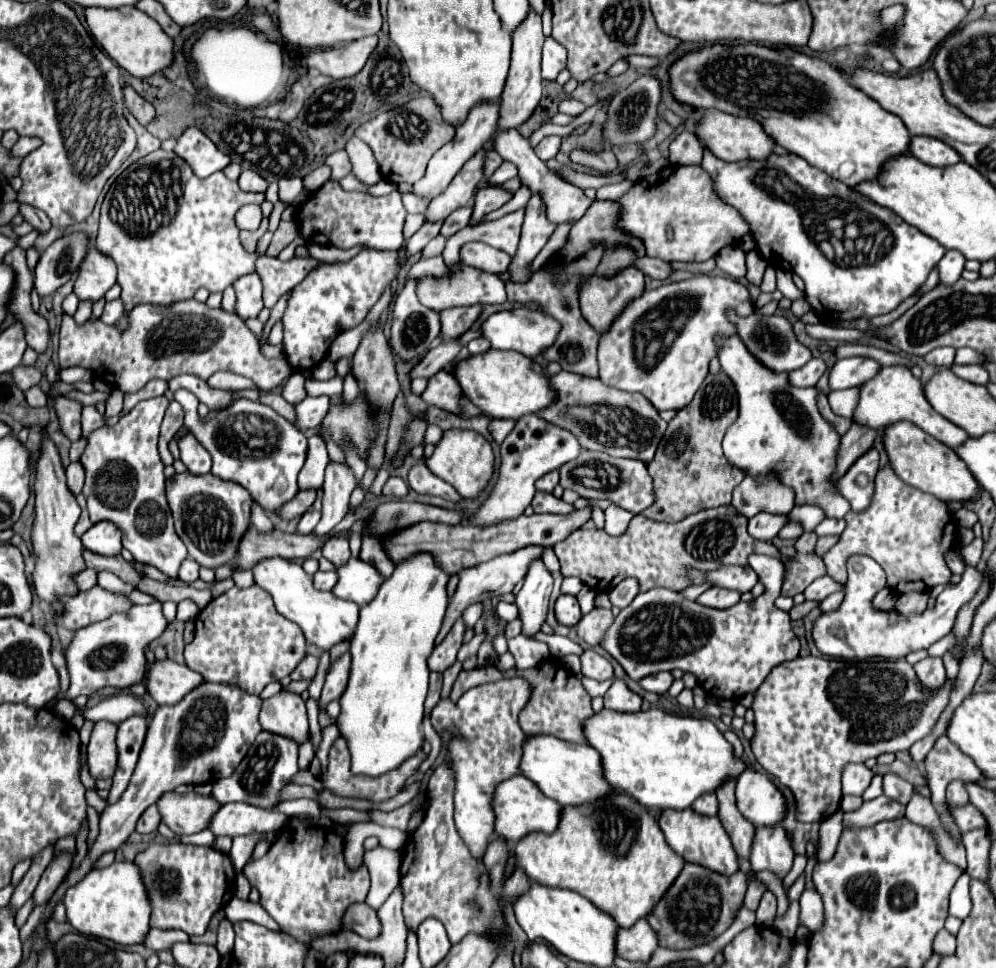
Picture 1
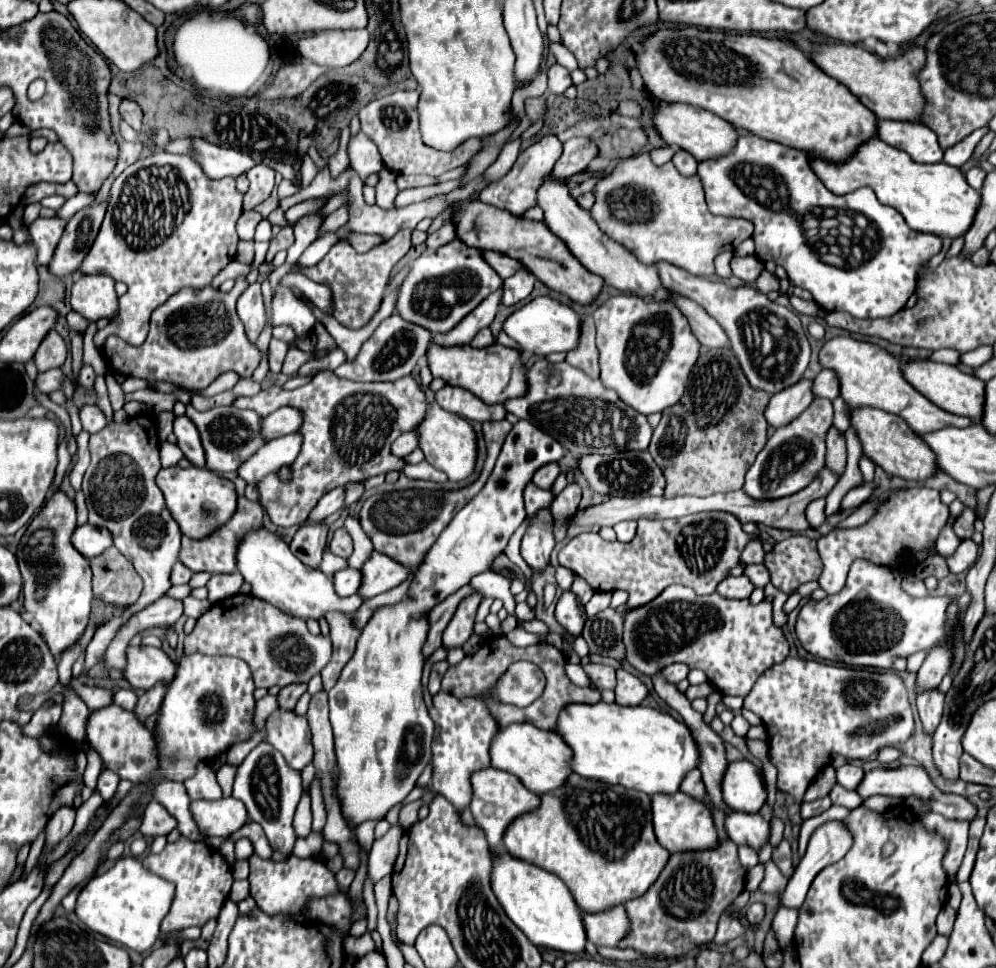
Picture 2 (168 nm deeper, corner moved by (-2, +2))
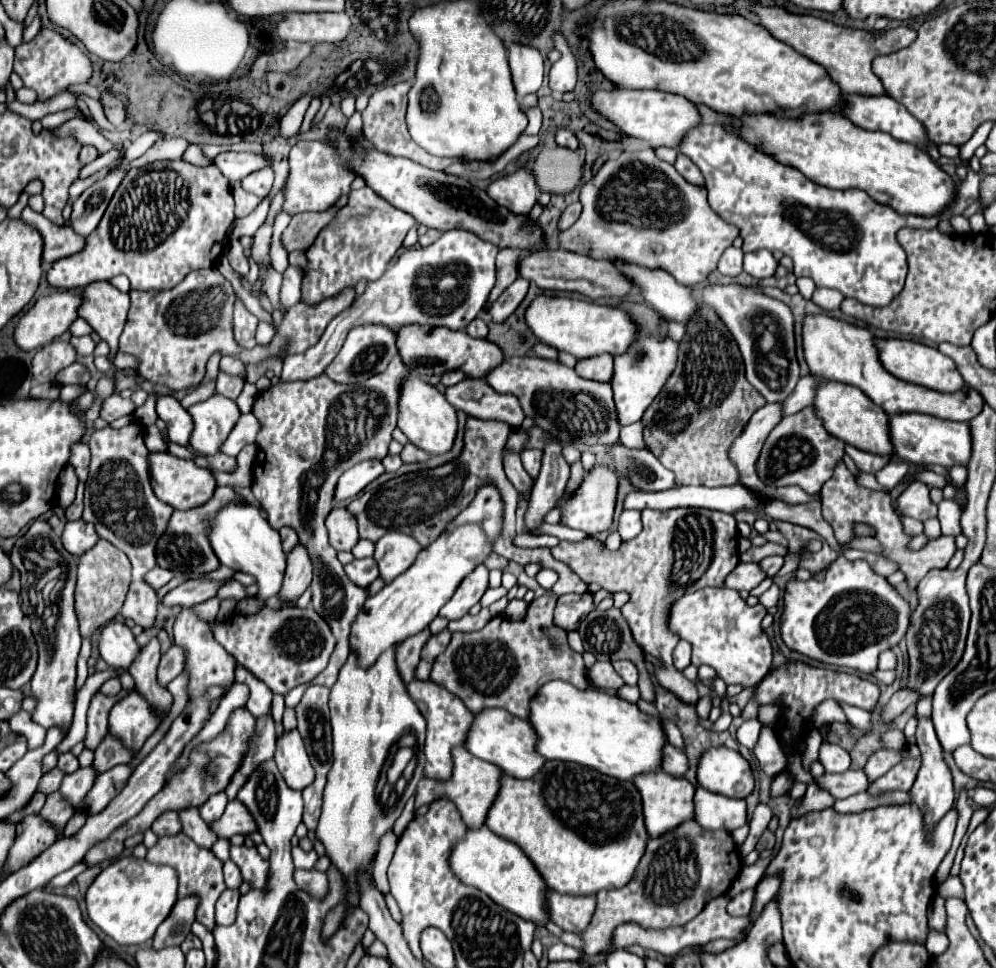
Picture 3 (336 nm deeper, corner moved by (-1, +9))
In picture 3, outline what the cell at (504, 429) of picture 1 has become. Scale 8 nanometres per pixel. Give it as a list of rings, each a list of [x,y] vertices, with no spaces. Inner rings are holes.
[[[467,419],[467,431],[465,431],[465,449],[459,457],[459,461],[451,461],[443,467],[429,469],[429,471],[419,471],[419,473],[407,473],[401,477],[395,477],[387,481],[385,485],[377,489],[363,491],[359,497],[355,497],[347,509],[349,513],[355,515],[357,527],[359,527],[359,537],[369,539],[369,541],[379,541],[385,533],[389,531],[399,531],[415,541],[419,541],[421,547],[427,547],[433,543],[445,525],[463,509],[467,503],[475,497],[475,491],[485,485],[485,483],[495,483],[499,487],[503,499],[505,499],[505,513],[503,513],[503,535],[495,541],[493,551],[519,563],[537,563],[541,567],[549,567],[559,573],[559,581],[555,583],[555,595],[565,595],[565,593],[587,593],[589,587],[579,579],[579,575],[565,563],[557,561],[551,555],[551,549],[547,547],[535,547],[535,549],[523,549],[513,543],[517,531],[515,531],[515,507],[517,507],[517,491],[515,487],[507,481],[505,471],[503,471],[503,447],[507,441],[511,427],[503,421],[483,421],[483,419]]]

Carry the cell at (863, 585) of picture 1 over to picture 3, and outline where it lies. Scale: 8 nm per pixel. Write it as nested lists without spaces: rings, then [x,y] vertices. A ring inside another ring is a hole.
[[[837,557],[827,571],[825,581],[817,581],[815,577],[809,581],[789,581],[785,587],[785,611],[781,617],[781,635],[787,647],[829,663],[837,667],[849,667],[863,673],[877,671],[879,655],[887,649],[893,649],[907,633],[911,623],[911,605],[901,597],[901,593],[887,581],[887,577],[877,575],[867,561],[847,561],[845,557]]]

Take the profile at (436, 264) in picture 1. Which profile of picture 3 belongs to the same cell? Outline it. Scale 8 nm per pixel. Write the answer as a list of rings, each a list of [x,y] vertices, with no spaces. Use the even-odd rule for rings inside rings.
[[[273,233],[273,249],[271,249],[271,265],[275,271],[283,273],[287,269],[287,251],[279,245],[279,235]]]

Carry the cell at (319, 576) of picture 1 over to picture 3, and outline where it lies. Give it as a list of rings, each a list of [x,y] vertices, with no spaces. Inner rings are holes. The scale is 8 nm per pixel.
[[[373,557],[355,559],[353,563],[345,565],[345,573],[361,589],[367,589],[379,577],[379,569],[377,569],[377,563],[373,561]]]

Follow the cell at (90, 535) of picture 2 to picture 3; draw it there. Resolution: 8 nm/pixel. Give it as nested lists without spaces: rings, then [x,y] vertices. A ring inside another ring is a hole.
[[[79,519],[79,521],[67,521],[61,539],[67,551],[71,551],[73,555],[83,555],[99,541],[99,535],[91,523]]]

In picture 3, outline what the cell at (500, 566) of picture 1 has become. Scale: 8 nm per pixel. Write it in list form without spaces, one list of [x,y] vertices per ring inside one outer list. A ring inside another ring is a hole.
[[[425,627],[417,635],[411,635],[401,643],[397,655],[399,655],[399,673],[403,675],[403,681],[411,683],[415,679],[415,669],[421,659],[421,649],[429,639],[431,639],[431,631],[429,627]]]

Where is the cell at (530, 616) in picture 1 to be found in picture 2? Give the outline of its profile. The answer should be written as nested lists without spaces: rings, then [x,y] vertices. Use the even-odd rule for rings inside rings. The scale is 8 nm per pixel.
[[[550,508],[538,510],[536,516],[530,518],[526,534],[522,538],[522,558],[534,570],[544,570],[550,562],[550,552],[556,546],[552,534],[552,514]]]

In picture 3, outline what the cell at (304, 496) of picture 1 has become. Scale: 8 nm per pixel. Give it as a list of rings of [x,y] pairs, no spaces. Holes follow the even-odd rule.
[[[395,357],[387,371],[373,375],[371,379],[363,381],[363,385],[343,385],[331,381],[327,375],[319,375],[317,379],[307,379],[307,381],[291,381],[291,383],[275,383],[267,391],[259,393],[255,403],[253,403],[253,413],[255,417],[261,419],[263,429],[257,435],[257,469],[259,475],[253,475],[253,485],[251,491],[255,499],[261,503],[261,507],[267,511],[267,519],[275,529],[281,529],[283,525],[293,527],[299,533],[299,541],[311,551],[311,561],[313,561],[313,581],[311,581],[311,591],[313,591],[313,609],[327,621],[331,627],[337,645],[331,655],[331,661],[327,665],[327,671],[321,671],[313,681],[299,685],[285,695],[285,706],[294,708],[302,699],[307,687],[310,685],[323,685],[331,687],[337,681],[337,673],[341,665],[349,657],[349,635],[351,635],[351,625],[357,619],[357,613],[363,609],[363,603],[367,599],[367,593],[361,587],[355,587],[345,571],[343,565],[337,559],[337,551],[329,545],[329,533],[325,527],[325,519],[333,509],[333,489],[349,467],[377,457],[379,461],[389,453],[389,443],[391,443],[391,433],[397,427],[397,415],[399,415],[399,395],[403,381],[407,379],[409,369],[401,361],[401,357]]]

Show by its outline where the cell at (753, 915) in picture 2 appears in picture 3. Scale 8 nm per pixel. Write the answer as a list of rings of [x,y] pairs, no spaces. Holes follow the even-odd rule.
[[[747,889],[741,895],[731,899],[731,903],[727,905],[727,911],[733,917],[747,917],[751,913],[751,907],[753,907],[753,889]]]

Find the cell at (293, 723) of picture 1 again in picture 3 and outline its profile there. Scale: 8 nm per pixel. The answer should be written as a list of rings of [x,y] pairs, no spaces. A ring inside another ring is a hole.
[[[297,729],[283,731],[283,735],[277,739],[275,761],[289,787],[297,791],[303,791],[315,779],[303,737],[299,735]]]

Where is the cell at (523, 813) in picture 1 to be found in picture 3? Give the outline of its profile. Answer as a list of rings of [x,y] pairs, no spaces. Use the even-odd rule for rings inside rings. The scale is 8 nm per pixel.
[[[457,747],[453,751],[453,779],[447,781],[447,783],[439,783],[439,781],[433,781],[433,779],[421,779],[419,781],[419,787],[417,787],[417,799],[415,799],[415,809],[419,809],[421,805],[425,803],[431,803],[435,799],[451,799],[463,821],[467,823],[469,829],[479,829],[485,825],[485,819],[487,819],[487,813],[493,805],[493,801],[497,799],[497,793],[501,789],[501,779],[503,779],[503,771],[475,755],[471,755],[467,749],[463,747]]]

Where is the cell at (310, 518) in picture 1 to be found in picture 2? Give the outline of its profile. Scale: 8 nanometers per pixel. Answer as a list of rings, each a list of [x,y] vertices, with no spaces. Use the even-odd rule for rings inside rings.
[[[338,486],[338,488],[330,490],[328,494],[324,494],[322,500],[318,502],[318,506],[312,510],[310,520],[322,520],[322,518],[338,512],[344,506],[344,496],[346,496],[346,486]]]

